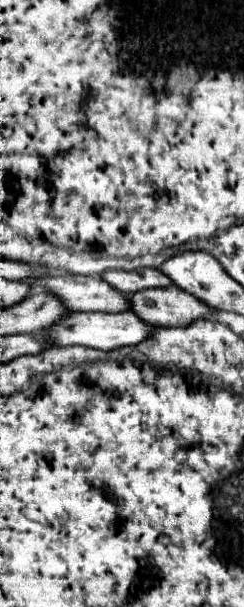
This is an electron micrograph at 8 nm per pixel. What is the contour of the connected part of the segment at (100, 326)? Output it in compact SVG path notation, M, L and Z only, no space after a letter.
M70 313L66 319L62 319L58 325L50 327L48 333L56 345L82 345L82 347L94 347L102 351L114 351L120 347L134 347L142 343L146 337L154 335L156 325L146 325L140 317L134 317L134 313Z

